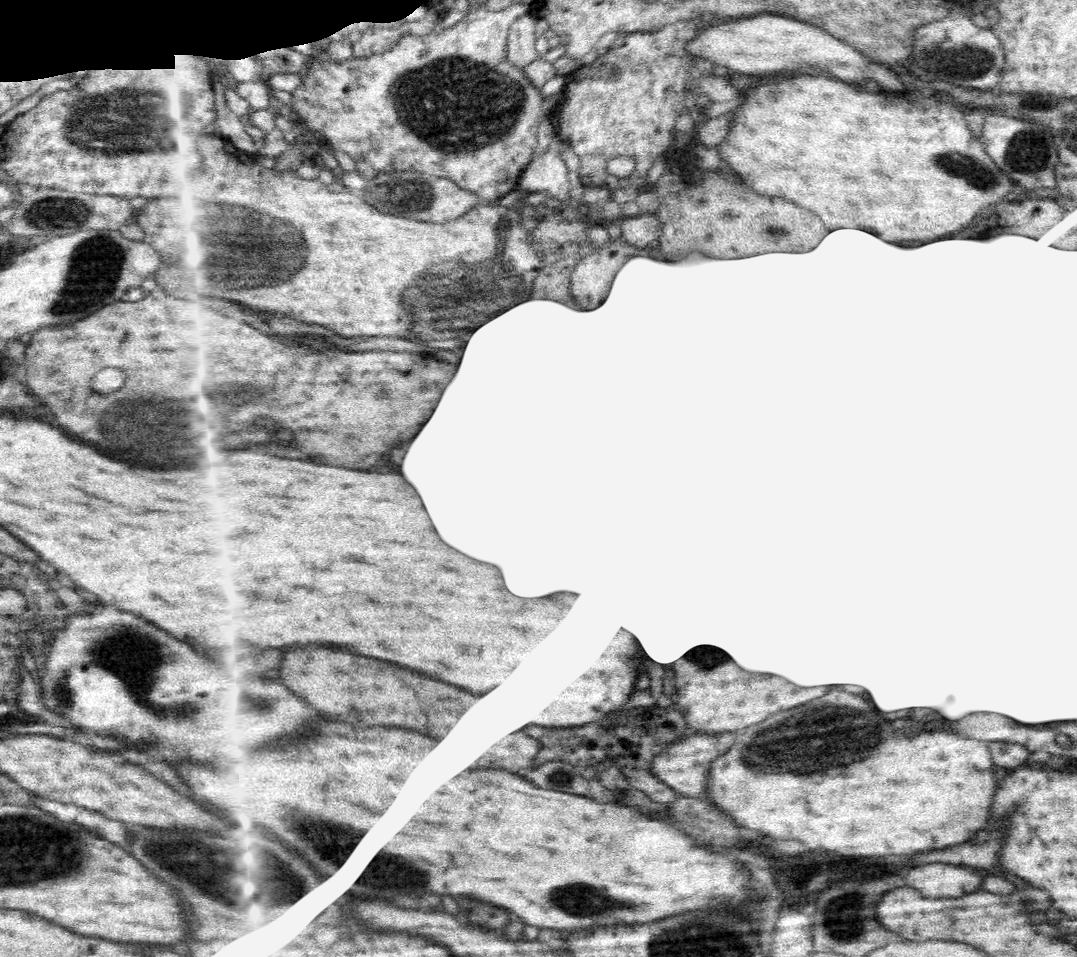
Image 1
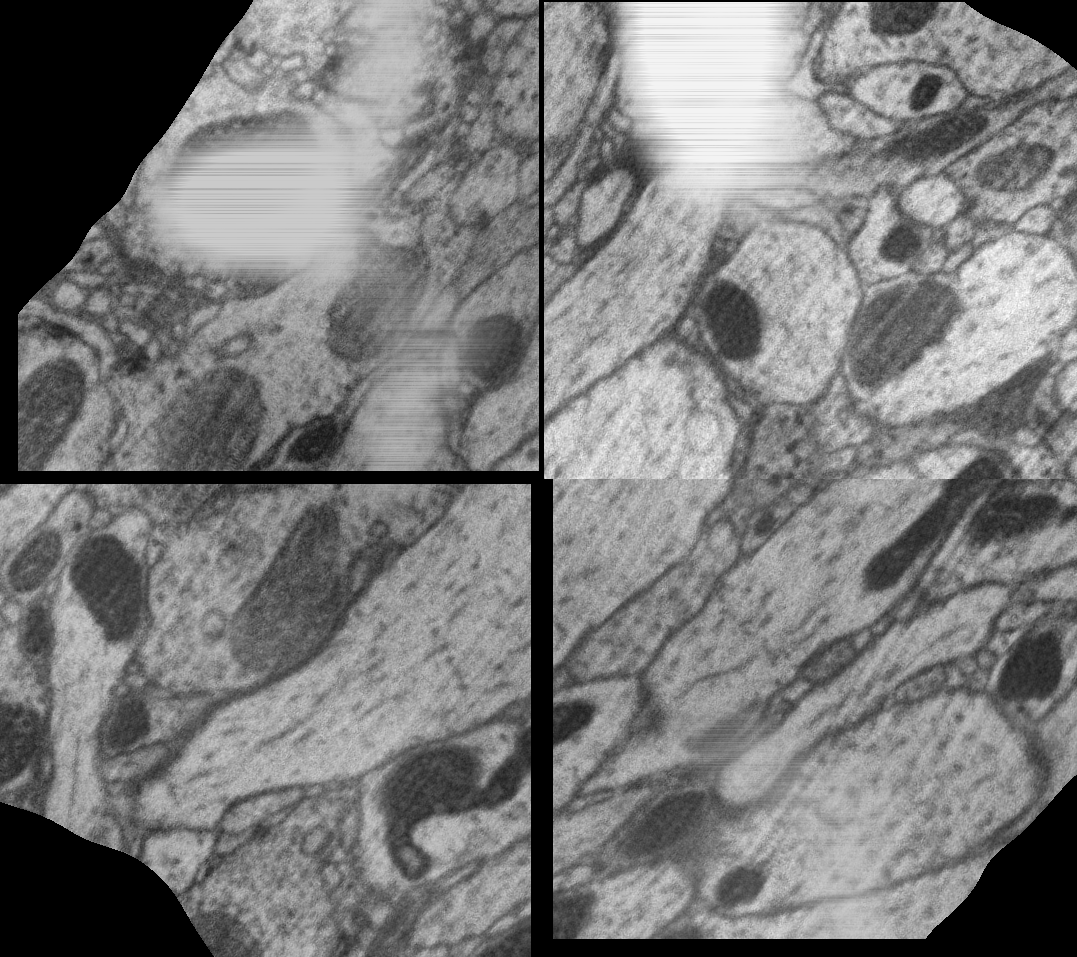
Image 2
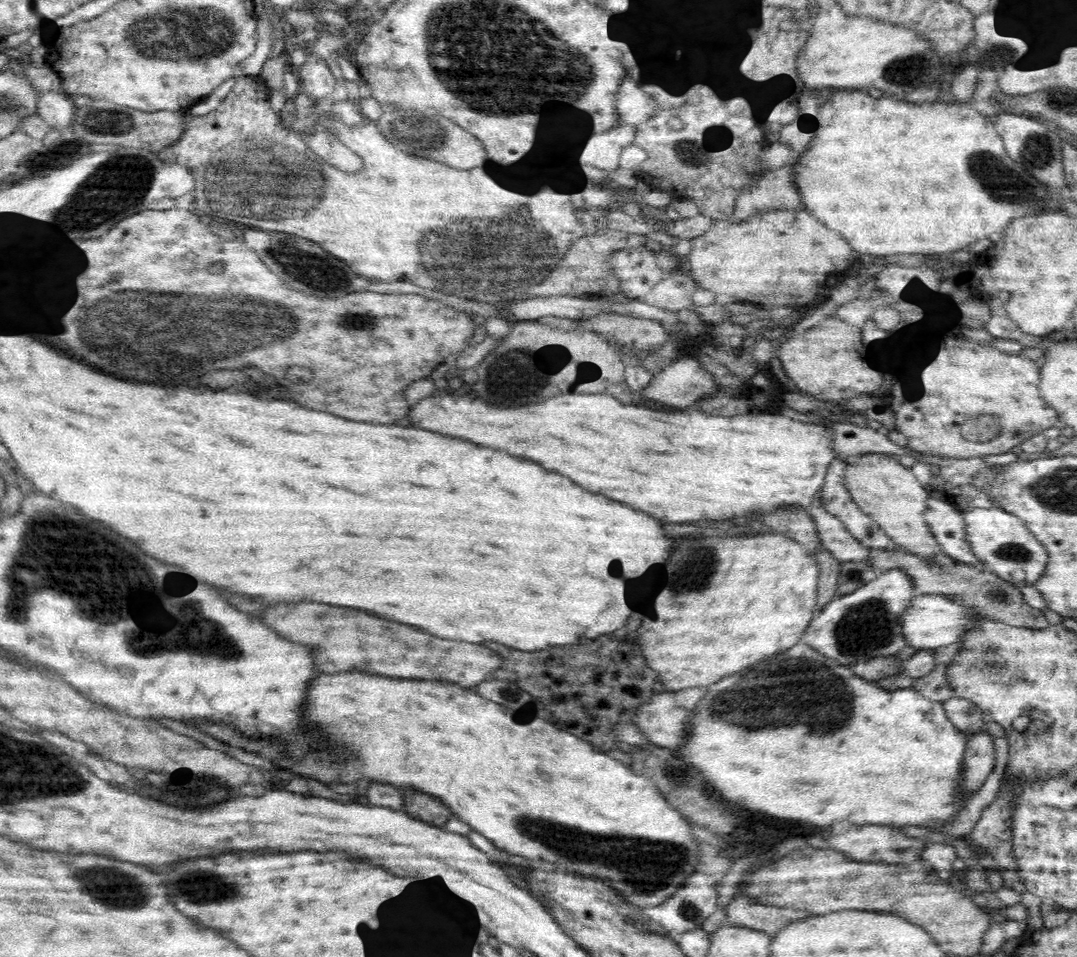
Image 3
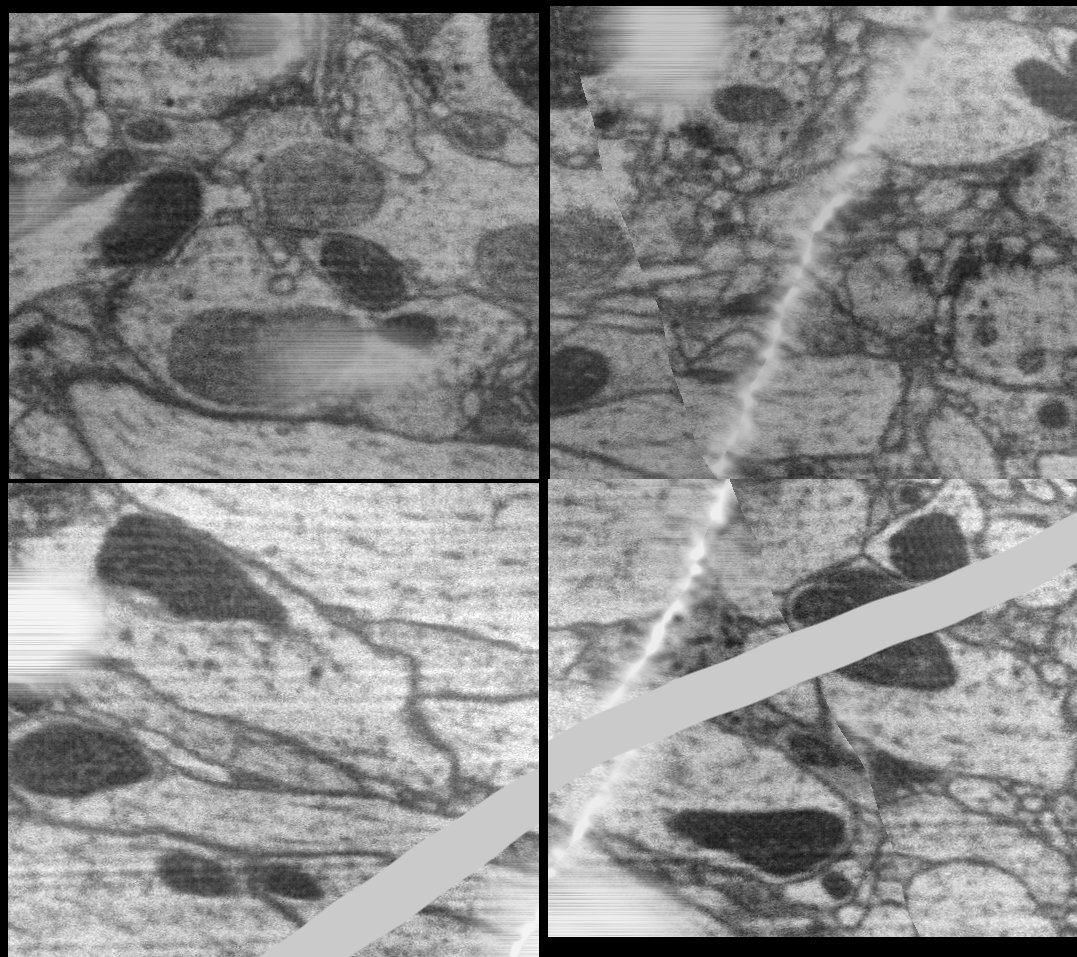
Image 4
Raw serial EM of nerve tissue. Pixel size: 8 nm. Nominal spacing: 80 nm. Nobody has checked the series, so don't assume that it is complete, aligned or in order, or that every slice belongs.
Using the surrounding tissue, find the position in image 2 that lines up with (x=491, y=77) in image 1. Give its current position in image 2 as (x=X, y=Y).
(x=249, y=124)

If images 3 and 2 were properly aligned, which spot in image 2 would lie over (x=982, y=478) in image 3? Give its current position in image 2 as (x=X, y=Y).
(x=842, y=51)

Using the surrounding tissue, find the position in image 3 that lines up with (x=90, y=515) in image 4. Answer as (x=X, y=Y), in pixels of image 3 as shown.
(x=0, y=503)

